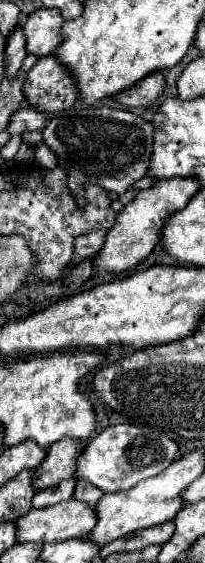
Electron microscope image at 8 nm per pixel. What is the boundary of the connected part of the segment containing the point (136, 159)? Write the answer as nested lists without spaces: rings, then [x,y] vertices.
[[[93,105],[93,107],[71,107],[51,117],[47,127],[41,131],[43,143],[55,153],[59,167],[67,173],[67,187],[77,201],[77,205],[85,207],[85,185],[99,185],[105,191],[125,193],[133,181],[141,179],[147,171],[151,159],[151,143],[153,143],[153,127],[149,121],[143,121],[139,115],[123,109],[113,109],[107,105]]]

